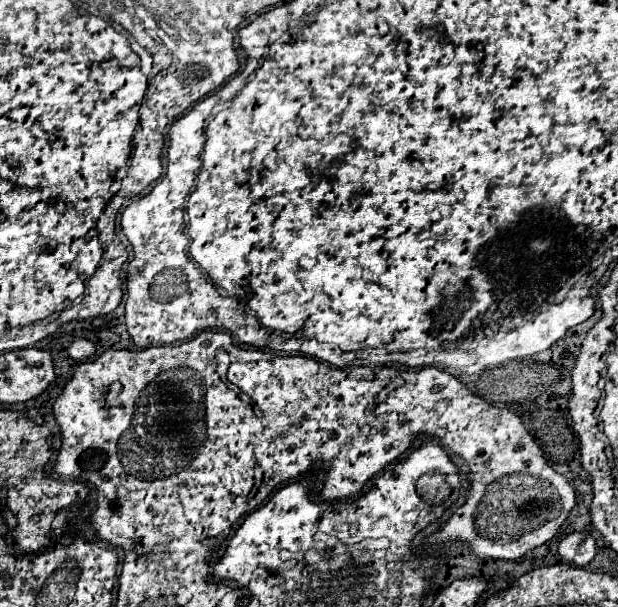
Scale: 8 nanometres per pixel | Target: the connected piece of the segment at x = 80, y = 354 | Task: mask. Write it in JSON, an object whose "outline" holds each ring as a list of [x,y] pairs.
{"outline":[[[75,338],[75,340],[69,344],[67,352],[69,352],[69,356],[71,356],[73,360],[85,360],[85,358],[89,358],[89,356],[95,354],[95,346],[93,346],[93,342],[89,342],[89,340],[85,340],[85,338]]]}

